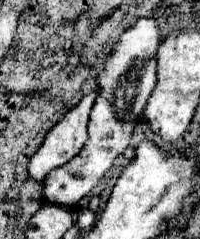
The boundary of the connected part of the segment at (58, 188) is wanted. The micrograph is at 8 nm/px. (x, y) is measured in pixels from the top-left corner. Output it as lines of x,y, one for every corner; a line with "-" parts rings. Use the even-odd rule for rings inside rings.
140,18
130,30
126,30
120,40
112,46
108,54
104,72
98,76
98,98
90,112
88,136
90,140
82,152
66,162
64,166
52,170
44,182
44,198
52,204
76,206
110,170
114,160
128,148
132,130
140,120
142,108
156,84
156,50
160,44
156,20

